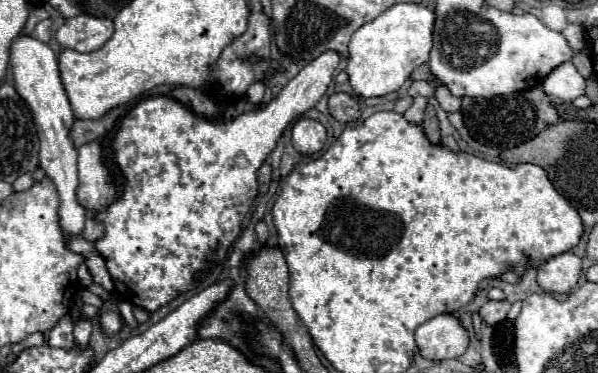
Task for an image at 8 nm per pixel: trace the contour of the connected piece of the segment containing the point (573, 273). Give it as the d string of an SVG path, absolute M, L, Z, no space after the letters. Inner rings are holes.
M563 252L547 260L537 272L537 284L549 294L571 292L581 276L581 258L571 252Z

